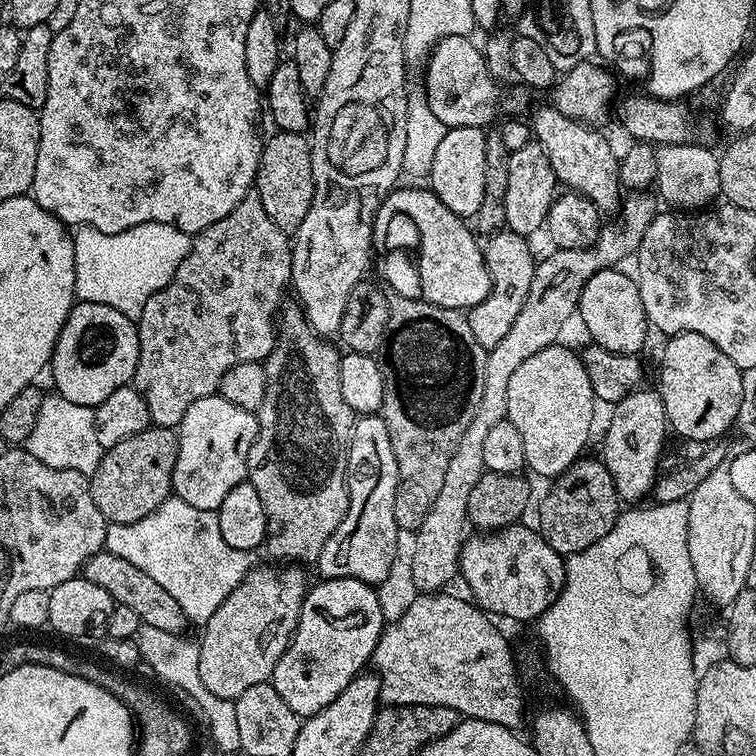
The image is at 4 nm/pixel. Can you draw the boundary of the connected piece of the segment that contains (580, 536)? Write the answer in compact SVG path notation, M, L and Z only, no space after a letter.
M603 459L575 460L551 484L552 489L545 494L544 505L540 508L538 531L559 556L567 558L575 552L586 550L586 546L594 546L598 538L610 534L614 522L622 515L622 501Z

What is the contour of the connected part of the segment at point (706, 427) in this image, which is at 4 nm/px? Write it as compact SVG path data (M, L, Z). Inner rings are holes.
M679 332L676 336L667 337L668 345L664 348L664 353L660 356L660 385L658 391L662 398L662 406L664 407L664 419L667 420L669 429L673 433L677 432L680 436L685 436L688 440L708 440L704 442L716 442L721 439L720 436L728 427L733 427L738 418L738 406L742 406L742 370L734 362L730 362L730 358L726 358L726 354L722 354L722 350L718 350L718 346L714 346L714 342L710 342L710 338L702 338L702 334L694 334L693 332Z

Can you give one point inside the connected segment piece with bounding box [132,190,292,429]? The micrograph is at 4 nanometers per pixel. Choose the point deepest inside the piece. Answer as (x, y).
(220, 309)

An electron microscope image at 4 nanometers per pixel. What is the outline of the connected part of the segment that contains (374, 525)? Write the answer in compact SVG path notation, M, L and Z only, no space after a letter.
M383 415L362 416L353 423L346 479L346 518L342 518L338 530L330 534L326 546L320 551L319 575L326 580L354 578L379 586L390 573L400 532L394 522L394 498L400 475L398 462L394 458L394 446L390 446L390 434L386 430Z

